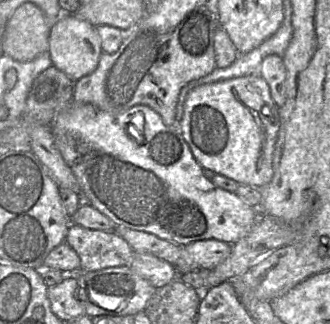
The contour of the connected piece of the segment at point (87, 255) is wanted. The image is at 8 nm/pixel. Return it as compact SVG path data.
M71 222L65 242L77 253L83 272L129 265L134 250L115 231L88 229Z

